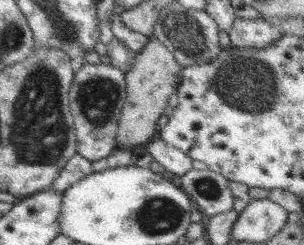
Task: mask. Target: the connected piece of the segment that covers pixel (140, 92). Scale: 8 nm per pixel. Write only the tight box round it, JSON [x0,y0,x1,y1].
[117,34,182,148]

